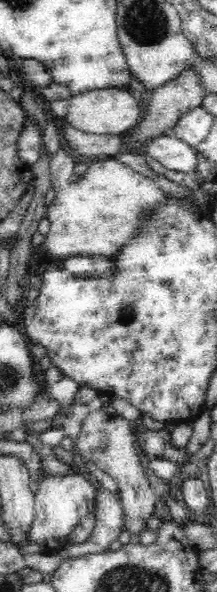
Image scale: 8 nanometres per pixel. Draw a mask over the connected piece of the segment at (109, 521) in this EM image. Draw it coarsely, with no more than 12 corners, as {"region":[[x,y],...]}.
{"region":[[96,488],[95,528],[83,543],[57,552],[77,559],[109,550],[123,531],[118,494]]}

